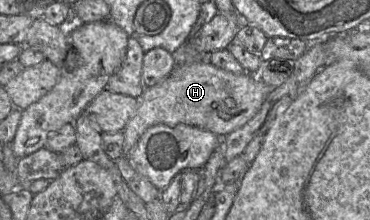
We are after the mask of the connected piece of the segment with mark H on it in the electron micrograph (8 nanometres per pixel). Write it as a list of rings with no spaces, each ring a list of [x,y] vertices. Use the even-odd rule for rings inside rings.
[[[207,60],[175,67],[162,82],[145,88],[135,115],[123,130],[122,156],[127,158],[143,133],[159,124],[186,124],[225,137],[243,126],[259,111],[271,89],[273,88],[265,85],[257,75],[246,72],[234,74],[213,66]]]

